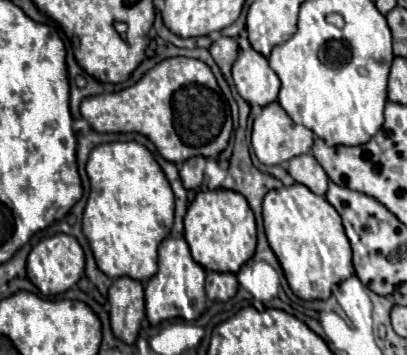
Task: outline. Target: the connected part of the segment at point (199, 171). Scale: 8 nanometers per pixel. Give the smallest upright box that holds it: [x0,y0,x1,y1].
[180,156,206,190]

